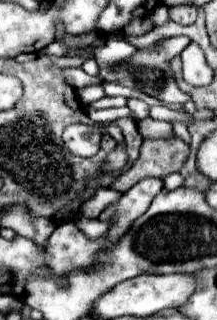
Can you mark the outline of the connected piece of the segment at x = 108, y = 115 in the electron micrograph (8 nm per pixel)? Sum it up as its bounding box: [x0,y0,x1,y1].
[86,107,134,123]

